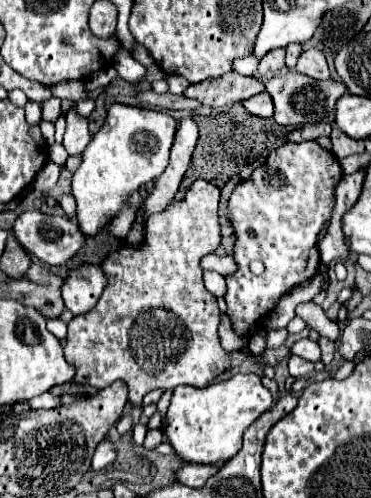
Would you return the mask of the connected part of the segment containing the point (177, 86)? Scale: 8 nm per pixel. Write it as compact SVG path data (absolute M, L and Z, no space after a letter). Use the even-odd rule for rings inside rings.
M177 74L168 75L166 80L169 85L170 93L176 95L182 94L182 92L184 92L191 84L188 80L183 78L183 76L179 76Z

